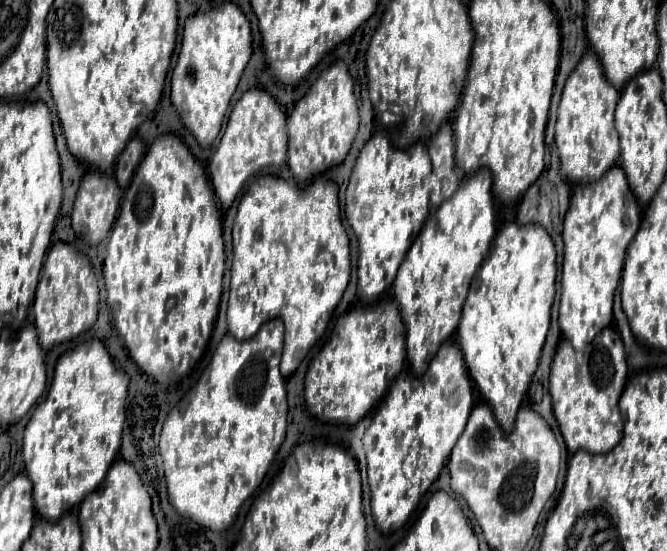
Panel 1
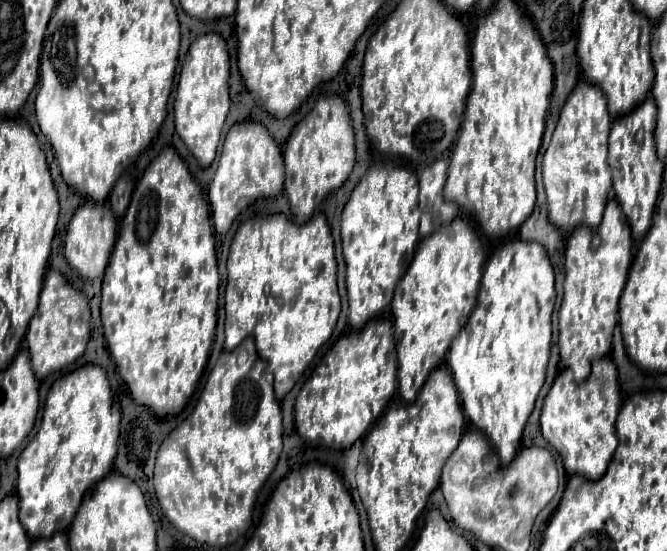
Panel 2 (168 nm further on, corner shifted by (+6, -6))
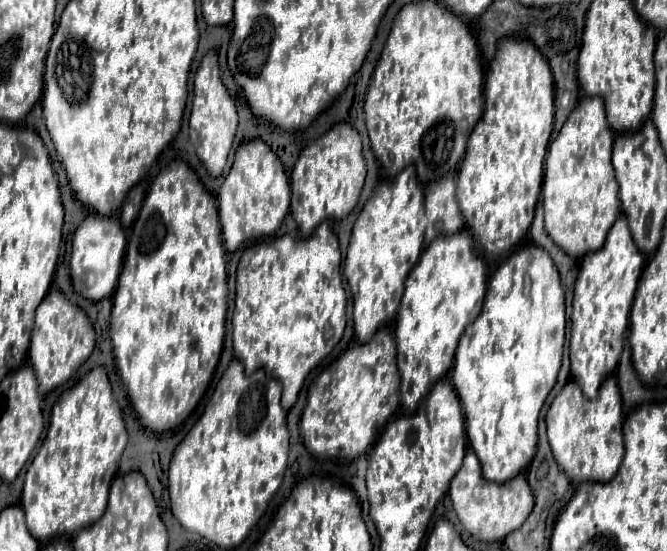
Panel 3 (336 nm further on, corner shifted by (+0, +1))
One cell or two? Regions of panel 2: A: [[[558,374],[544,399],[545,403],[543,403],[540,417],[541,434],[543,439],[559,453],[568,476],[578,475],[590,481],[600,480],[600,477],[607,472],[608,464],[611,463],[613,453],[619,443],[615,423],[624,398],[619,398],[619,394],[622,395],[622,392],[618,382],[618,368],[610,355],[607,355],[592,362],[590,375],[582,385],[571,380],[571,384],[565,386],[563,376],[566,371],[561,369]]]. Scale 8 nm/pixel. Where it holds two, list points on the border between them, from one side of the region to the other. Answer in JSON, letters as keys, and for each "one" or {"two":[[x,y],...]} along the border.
{"A":"one"}

